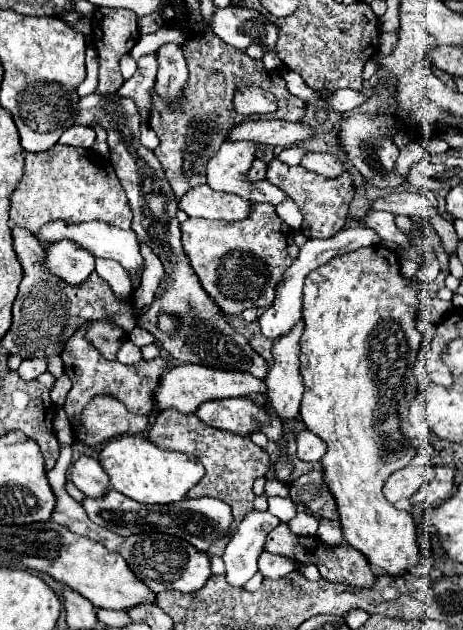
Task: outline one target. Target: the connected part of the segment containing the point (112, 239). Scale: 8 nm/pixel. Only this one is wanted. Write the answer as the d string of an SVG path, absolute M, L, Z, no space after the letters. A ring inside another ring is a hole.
M51 220L49 224L43 224L43 228L39 228L33 234L39 242L59 242L59 240L71 240L73 244L79 244L83 250L91 252L95 258L111 258L121 262L121 266L125 270L143 270L143 258L139 254L139 242L133 230L123 230L117 226L111 226L103 220L89 220L87 224L67 224L65 220Z

